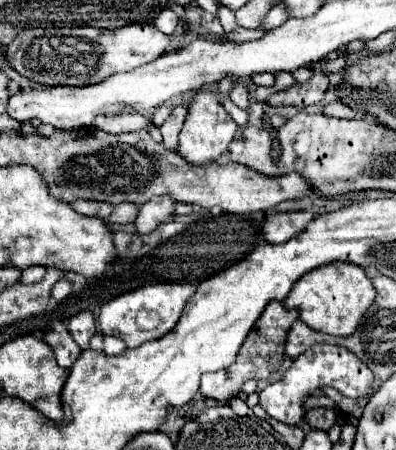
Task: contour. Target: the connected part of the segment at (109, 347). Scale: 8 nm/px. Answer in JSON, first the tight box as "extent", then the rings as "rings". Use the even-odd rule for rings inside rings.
{"extent":[104,337,126,355],"rings":[[[104,337],[104,353],[106,355],[120,355],[126,349],[124,341],[118,337]]]}

